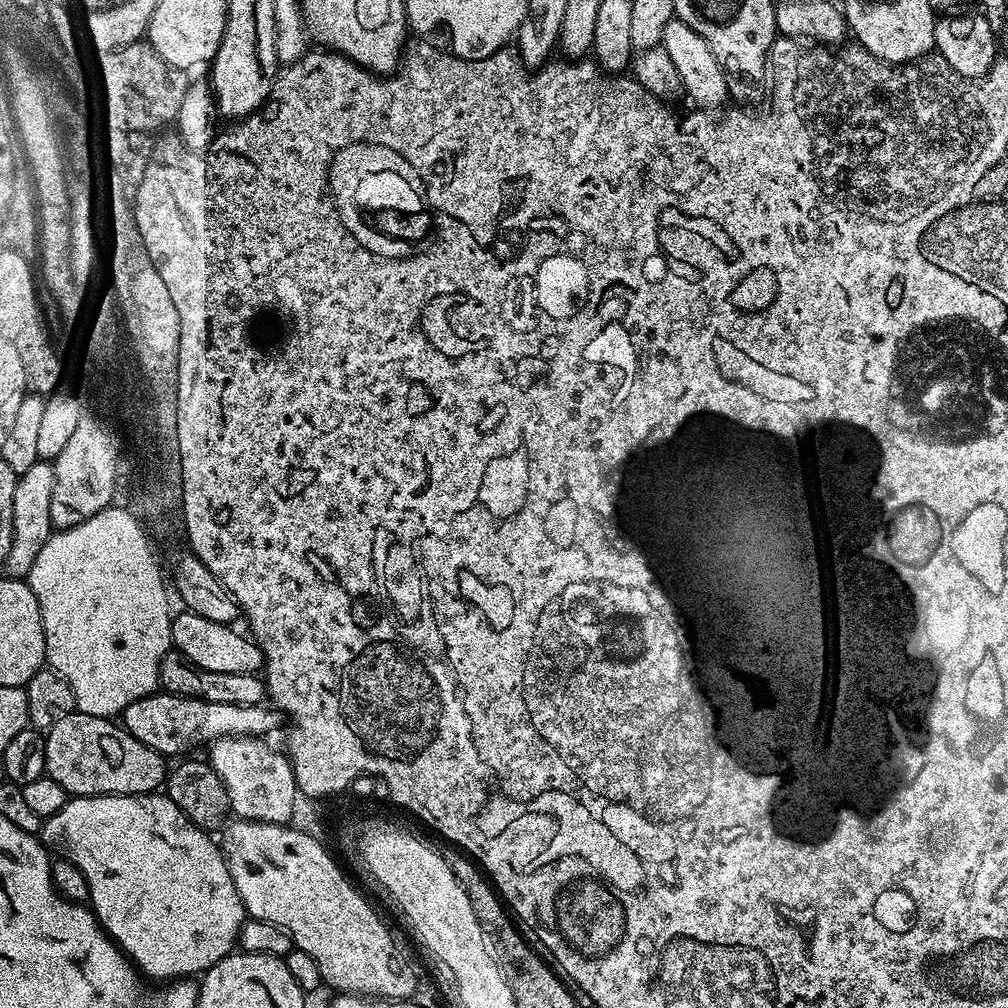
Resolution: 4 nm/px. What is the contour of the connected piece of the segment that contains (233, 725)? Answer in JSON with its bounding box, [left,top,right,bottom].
[122,691,282,758]

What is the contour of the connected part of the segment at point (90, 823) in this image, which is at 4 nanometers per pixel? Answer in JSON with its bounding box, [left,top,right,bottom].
[42,794,246,982]

